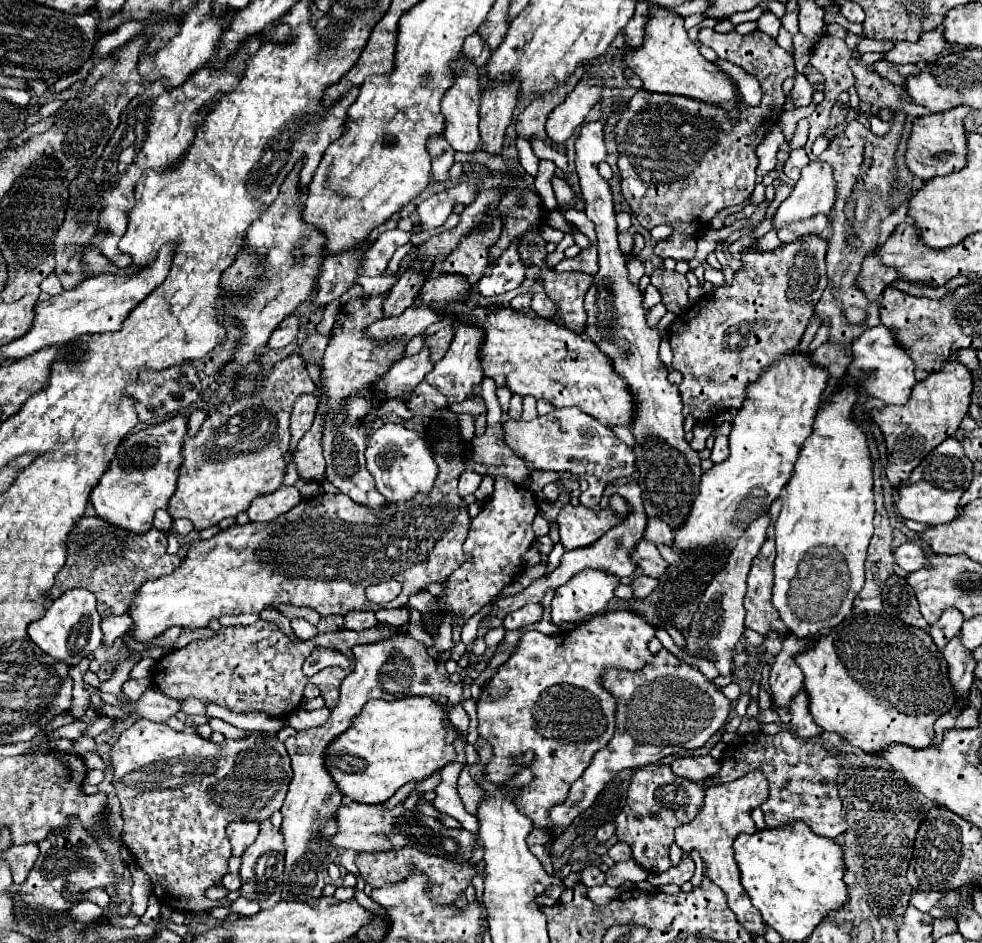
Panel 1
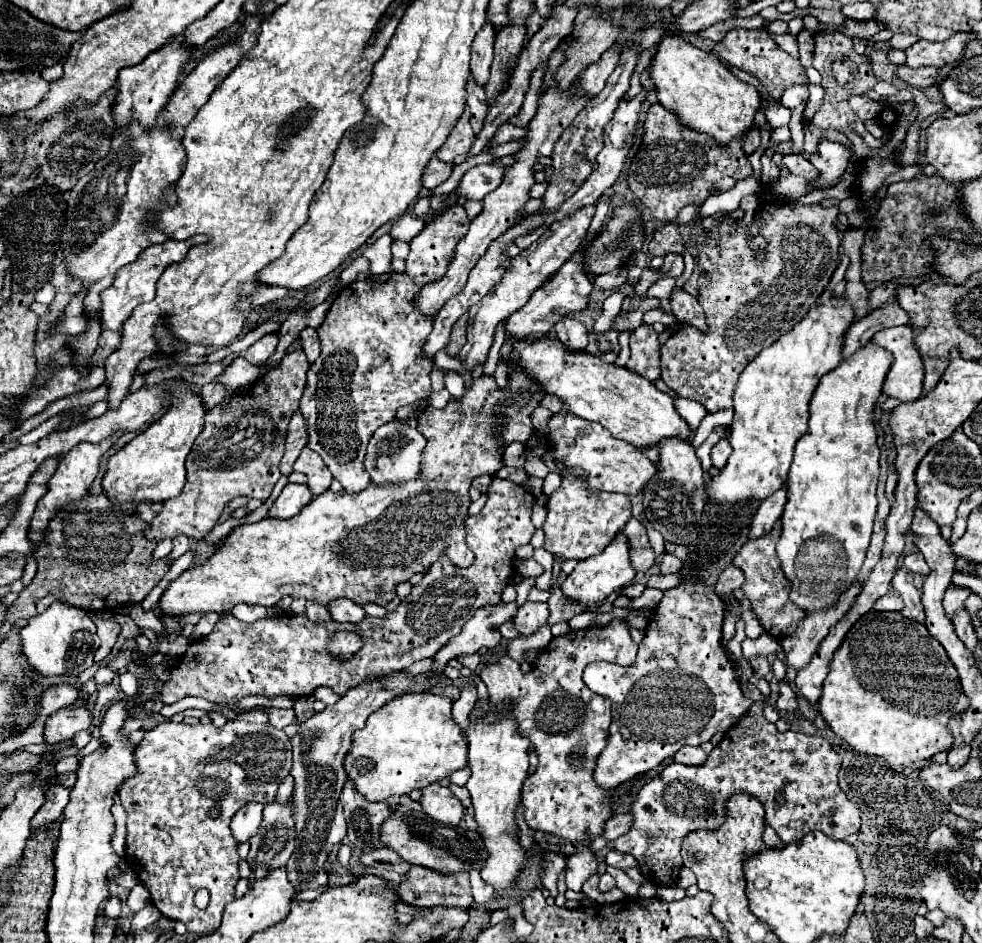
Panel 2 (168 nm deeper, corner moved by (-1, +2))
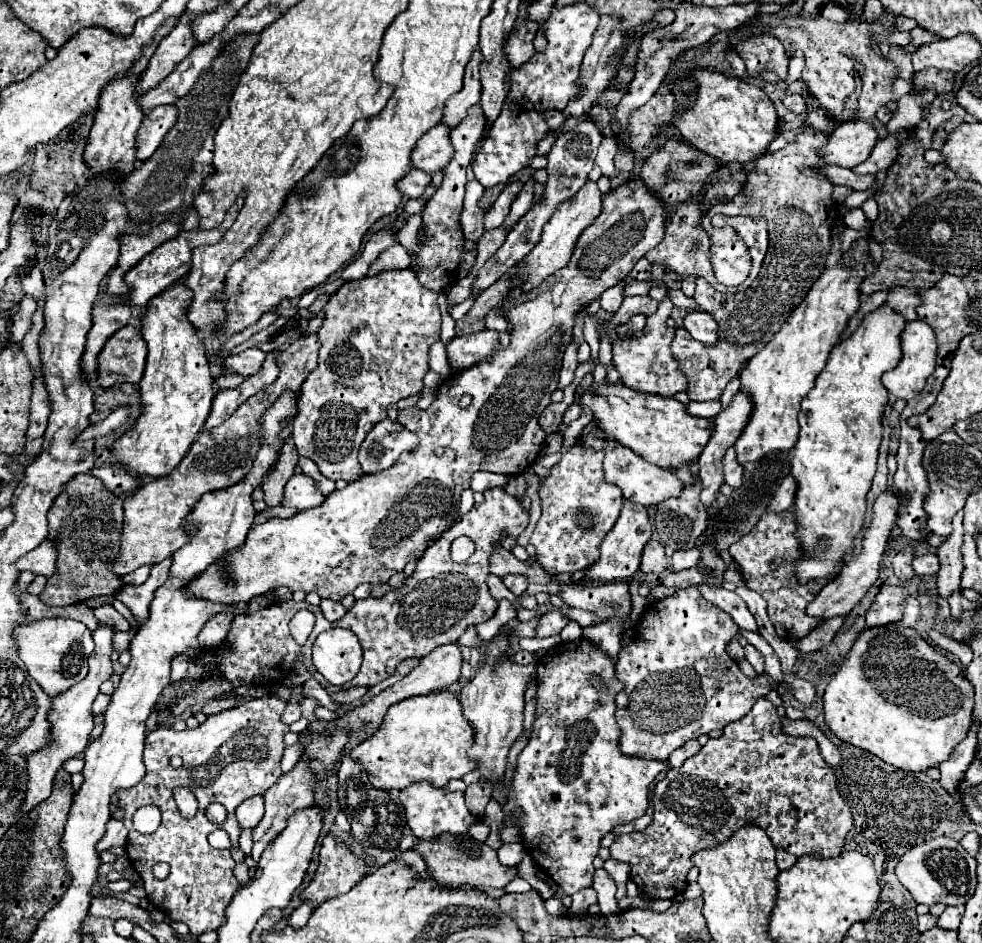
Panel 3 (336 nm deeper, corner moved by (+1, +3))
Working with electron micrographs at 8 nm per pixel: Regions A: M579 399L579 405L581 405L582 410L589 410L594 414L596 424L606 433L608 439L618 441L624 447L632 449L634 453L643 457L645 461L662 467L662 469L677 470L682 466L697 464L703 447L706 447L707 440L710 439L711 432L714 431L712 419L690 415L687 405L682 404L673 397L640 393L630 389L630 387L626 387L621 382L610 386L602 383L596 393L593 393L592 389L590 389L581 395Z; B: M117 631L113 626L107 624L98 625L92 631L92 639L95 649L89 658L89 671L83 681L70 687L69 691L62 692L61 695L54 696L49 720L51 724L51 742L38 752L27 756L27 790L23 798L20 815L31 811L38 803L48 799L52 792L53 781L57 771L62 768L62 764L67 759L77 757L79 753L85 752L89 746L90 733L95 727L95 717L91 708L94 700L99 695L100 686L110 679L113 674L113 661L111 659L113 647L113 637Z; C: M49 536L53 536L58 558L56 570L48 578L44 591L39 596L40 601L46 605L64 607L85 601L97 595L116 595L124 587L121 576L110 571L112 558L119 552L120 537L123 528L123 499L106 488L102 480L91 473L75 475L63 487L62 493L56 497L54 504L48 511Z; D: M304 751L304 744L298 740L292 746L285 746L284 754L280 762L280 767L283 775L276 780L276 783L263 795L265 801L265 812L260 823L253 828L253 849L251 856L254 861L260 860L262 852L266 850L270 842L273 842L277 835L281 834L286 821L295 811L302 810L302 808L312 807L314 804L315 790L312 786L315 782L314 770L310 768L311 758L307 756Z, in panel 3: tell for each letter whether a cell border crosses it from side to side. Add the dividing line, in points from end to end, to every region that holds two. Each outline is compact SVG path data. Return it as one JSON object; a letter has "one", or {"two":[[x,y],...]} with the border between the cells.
{"A":"one","B":"one","C":"one","D":{"two":[[303,752],[291,769],[283,774]]}}

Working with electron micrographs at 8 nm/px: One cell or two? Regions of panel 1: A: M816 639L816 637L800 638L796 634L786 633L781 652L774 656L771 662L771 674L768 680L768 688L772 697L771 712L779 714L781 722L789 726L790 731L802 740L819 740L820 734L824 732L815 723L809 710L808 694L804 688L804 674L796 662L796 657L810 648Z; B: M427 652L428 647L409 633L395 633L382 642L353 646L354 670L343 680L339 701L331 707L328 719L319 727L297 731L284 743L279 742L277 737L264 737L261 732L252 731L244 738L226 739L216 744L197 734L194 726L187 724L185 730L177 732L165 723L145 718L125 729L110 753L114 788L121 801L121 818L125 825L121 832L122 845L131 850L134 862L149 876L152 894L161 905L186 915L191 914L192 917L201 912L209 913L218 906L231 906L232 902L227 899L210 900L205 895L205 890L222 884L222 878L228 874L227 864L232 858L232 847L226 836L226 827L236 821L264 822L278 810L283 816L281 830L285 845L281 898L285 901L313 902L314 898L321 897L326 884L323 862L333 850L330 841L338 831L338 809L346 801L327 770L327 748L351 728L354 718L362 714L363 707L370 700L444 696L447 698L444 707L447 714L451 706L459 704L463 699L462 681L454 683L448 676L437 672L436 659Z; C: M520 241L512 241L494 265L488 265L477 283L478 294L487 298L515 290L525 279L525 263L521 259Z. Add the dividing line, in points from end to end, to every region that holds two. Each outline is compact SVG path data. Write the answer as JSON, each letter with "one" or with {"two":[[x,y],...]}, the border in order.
{"A":{"two":[[803,687],[791,698],[788,704],[779,706],[772,703]]},"B":{"two":[[284,742],[292,773],[280,809]]},"C":"one"}

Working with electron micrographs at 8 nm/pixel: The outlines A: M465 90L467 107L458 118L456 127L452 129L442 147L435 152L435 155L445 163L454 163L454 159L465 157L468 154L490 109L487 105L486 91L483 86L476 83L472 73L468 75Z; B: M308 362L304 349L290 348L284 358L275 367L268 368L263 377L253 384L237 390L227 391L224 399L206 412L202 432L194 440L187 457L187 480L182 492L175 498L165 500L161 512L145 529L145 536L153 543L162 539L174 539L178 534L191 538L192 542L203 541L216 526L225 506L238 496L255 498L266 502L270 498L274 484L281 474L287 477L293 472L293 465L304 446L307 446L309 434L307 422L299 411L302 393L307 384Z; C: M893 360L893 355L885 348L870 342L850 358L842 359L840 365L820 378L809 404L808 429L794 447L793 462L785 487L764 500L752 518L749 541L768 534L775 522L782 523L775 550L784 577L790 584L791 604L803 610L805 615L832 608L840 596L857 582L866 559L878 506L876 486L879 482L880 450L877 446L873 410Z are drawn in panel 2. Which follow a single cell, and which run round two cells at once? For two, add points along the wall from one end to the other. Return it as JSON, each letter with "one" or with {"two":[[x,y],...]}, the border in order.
{"A":{"two":[[466,107],[470,125],[475,135]]},"B":{"two":[[298,411],[290,417],[287,425],[284,450],[279,461],[281,473]]},"C":{"two":[[785,487],[786,501],[779,520]]}}

